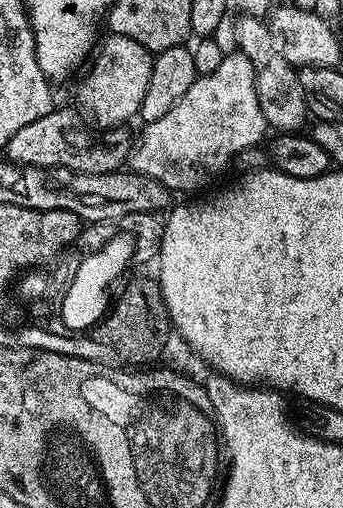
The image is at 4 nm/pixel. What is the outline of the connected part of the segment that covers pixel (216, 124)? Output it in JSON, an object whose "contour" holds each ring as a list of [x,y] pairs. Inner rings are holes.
{"contour":[[[224,54],[221,65],[213,73],[196,77],[193,85],[189,85],[189,93],[185,93],[185,97],[181,97],[181,101],[177,101],[177,105],[165,113],[165,117],[146,124],[147,132],[143,135],[139,149],[130,154],[130,170],[138,175],[153,177],[156,183],[163,183],[172,192],[191,191],[198,183],[200,186],[201,169],[206,172],[210,168],[220,168],[230,164],[241,149],[260,146],[264,142],[263,134],[269,131],[269,124],[263,116],[265,103],[255,84],[256,78],[255,64],[248,55]]]}

